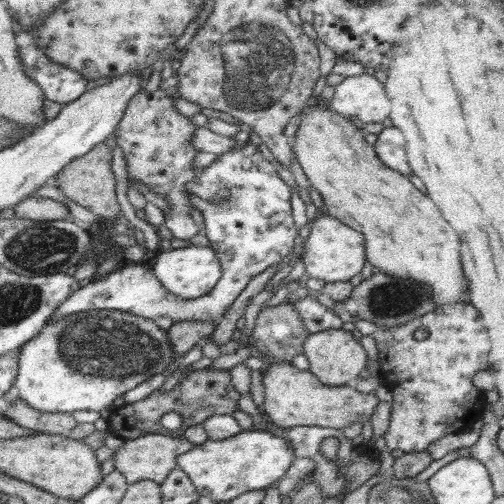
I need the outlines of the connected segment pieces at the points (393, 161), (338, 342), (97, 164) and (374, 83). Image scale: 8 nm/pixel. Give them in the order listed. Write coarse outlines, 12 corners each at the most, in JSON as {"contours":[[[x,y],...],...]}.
{"contours":[[[384,127],[373,147],[388,167],[409,176],[406,139]],[[350,331],[308,336],[304,361],[328,386],[353,385],[367,353]],[[104,143],[56,176],[64,196],[95,215],[120,214]],[[367,73],[345,77],[326,105],[362,123],[391,111],[384,83]]]}

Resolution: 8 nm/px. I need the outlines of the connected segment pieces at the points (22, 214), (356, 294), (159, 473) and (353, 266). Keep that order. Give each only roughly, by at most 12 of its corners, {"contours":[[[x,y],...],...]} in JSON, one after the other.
{"contours":[[[35,195],[16,205],[14,218],[65,220],[62,202]],[[373,276],[332,310],[384,328],[437,305],[419,283]],[[184,436],[124,439],[114,469],[128,485],[158,484],[194,448]],[[319,214],[304,242],[310,278],[349,282],[367,260],[360,232]]]}

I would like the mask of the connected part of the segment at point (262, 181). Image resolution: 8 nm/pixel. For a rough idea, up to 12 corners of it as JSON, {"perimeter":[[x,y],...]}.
{"perimeter":[[249,141],[186,188],[223,271],[186,300],[146,264],[94,276],[92,309],[217,321],[298,238],[292,190]]}

